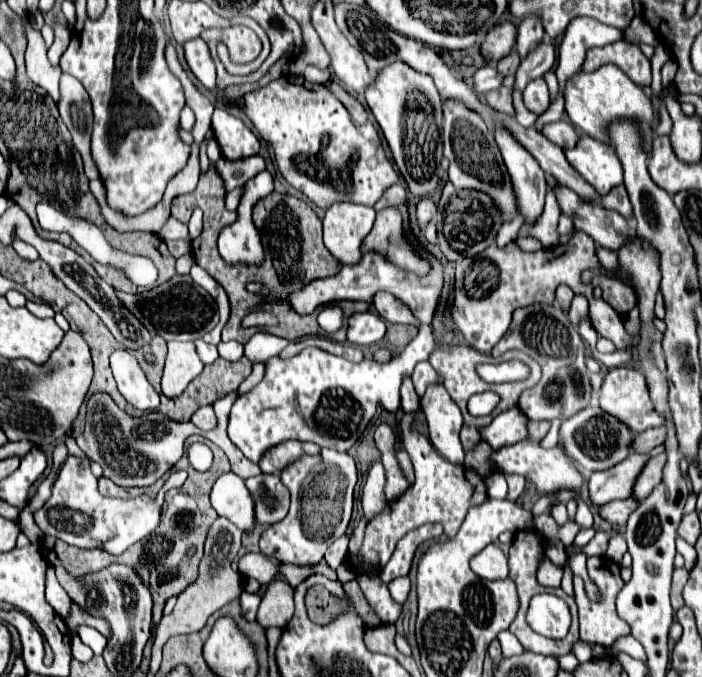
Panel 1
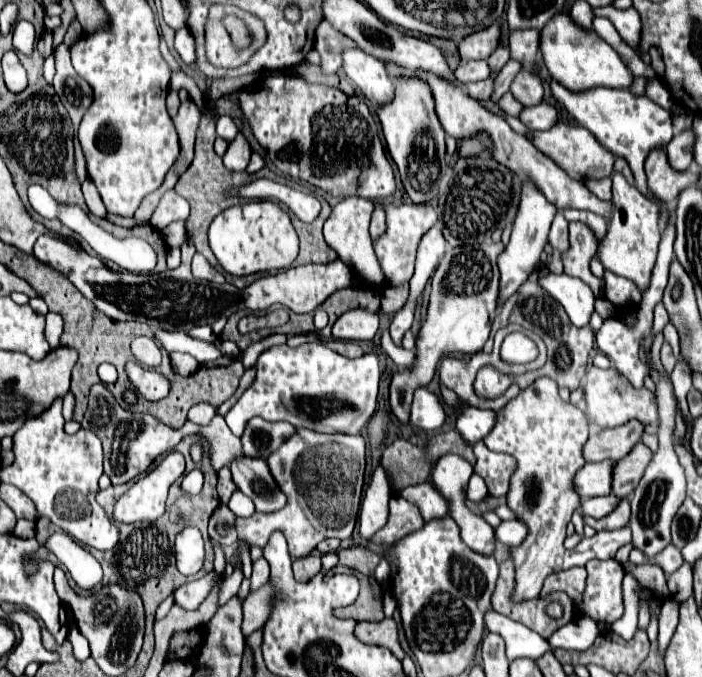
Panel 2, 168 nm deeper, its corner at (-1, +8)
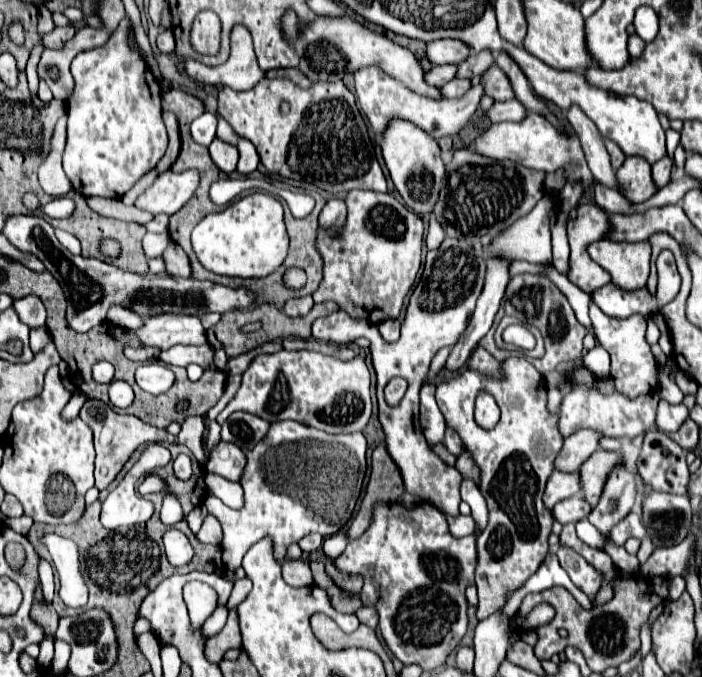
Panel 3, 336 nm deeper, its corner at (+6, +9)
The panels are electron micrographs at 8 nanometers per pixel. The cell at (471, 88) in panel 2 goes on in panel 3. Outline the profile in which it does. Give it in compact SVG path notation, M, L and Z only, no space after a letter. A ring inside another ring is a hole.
M455 78L445 88L441 88L441 92L445 94L445 98L461 98L469 88L471 88L471 80L469 78Z

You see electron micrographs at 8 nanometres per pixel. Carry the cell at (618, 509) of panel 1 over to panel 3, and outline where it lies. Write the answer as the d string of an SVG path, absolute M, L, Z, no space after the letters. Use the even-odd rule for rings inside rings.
M573 496L569 500L561 500L559 504L555 504L553 508L553 516L555 520L559 520L561 524L569 524L569 522L579 522L583 518L589 516L591 512L591 504L583 498L583 496Z

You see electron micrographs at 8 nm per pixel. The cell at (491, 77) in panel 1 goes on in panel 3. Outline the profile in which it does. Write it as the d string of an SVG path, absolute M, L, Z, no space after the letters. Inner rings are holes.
M455 64L433 66L433 68L427 72L429 84L431 84L431 86L437 86L437 88L443 88L443 86L445 86L447 82L451 82L455 76L457 76L457 66L455 66Z

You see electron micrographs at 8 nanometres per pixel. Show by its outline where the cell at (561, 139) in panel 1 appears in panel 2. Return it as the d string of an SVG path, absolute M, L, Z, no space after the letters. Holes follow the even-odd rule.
M538 103L538 105L532 105L532 107L524 107L518 115L518 119L528 127L528 129L536 129L536 131L542 131L542 129L548 129L552 127L552 123L556 125L558 117L556 117L556 109L548 103Z

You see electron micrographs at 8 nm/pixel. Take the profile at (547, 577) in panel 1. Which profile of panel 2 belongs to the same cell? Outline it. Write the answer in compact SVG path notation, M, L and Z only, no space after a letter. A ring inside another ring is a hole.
M538 377L530 387L522 389L518 397L506 403L504 409L496 411L496 425L492 433L482 439L490 451L508 453L516 459L516 469L506 493L506 505L514 511L516 519L528 527L526 539L516 547L508 547L508 555L514 561L516 587L512 591L512 599L516 599L516 603L538 597L542 583L550 573L558 573L574 565L586 565L590 559L614 559L616 551L632 541L630 527L622 527L584 537L570 551L562 545L572 511L580 507L580 497L570 489L570 477L574 477L576 467L586 463L582 457L586 439L588 421L584 411L562 401L556 383L548 377Z

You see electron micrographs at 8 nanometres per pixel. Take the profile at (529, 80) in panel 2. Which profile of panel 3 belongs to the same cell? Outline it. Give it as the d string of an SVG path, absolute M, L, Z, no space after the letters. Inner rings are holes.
M491 66L485 74L483 74L483 84L485 84L485 94L495 98L497 102L505 102L515 98L515 92L511 88L509 78L503 74L503 70L499 66Z

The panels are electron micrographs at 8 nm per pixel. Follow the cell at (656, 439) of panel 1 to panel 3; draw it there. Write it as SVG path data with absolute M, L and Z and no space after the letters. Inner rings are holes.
M579 430L565 438L565 446L555 460L555 468L561 472L577 472L581 464L599 450L599 440L603 438L601 432L595 430Z

